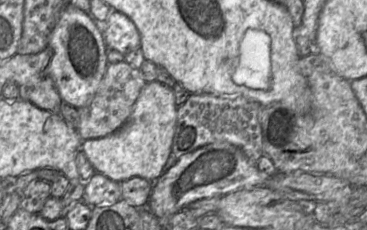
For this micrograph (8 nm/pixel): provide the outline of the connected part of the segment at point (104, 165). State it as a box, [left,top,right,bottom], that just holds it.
[81,81,177,183]

